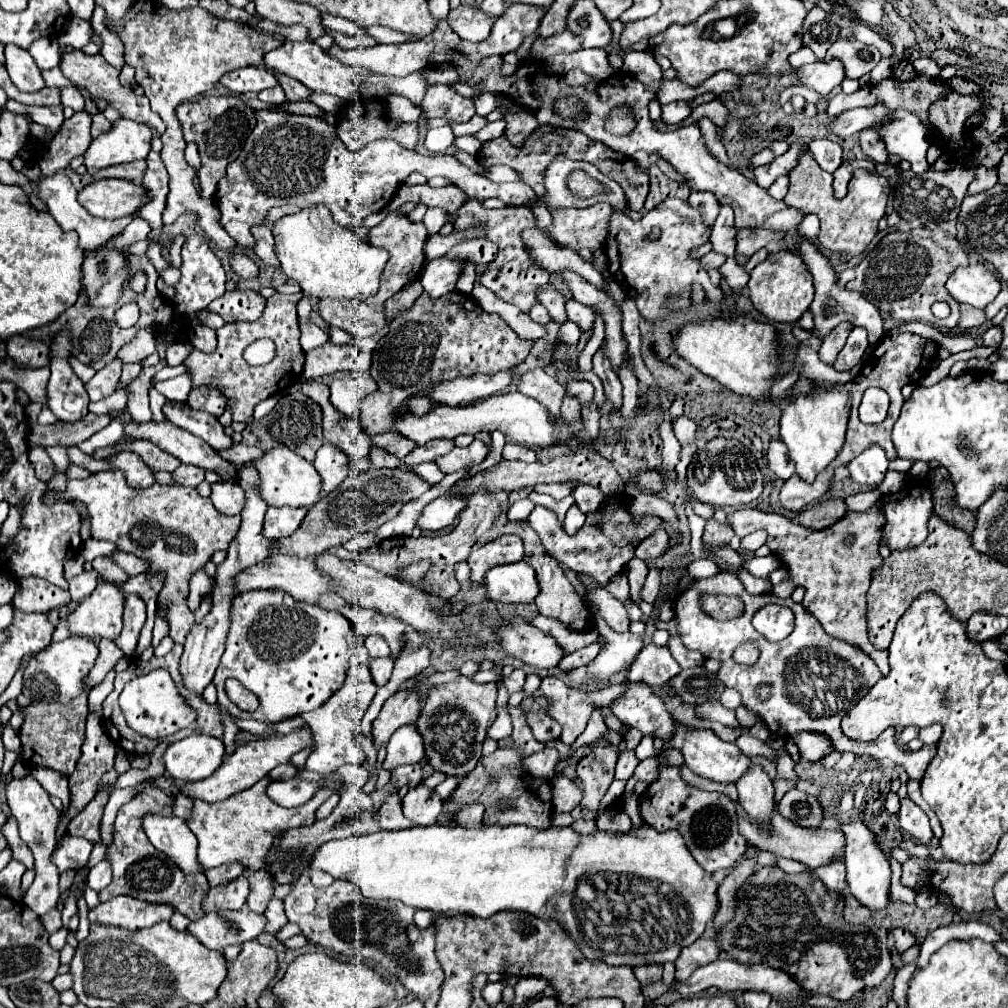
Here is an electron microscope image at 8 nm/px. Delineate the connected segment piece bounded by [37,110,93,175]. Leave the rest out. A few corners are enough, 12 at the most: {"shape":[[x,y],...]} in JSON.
{"shape":[[89,113],[63,123],[37,159],[43,175],[67,169],[93,141]]}

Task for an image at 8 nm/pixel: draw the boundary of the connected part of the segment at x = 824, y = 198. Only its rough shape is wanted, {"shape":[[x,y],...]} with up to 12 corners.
{"shape":[[811,155],[785,203],[821,221],[819,243],[855,257],[885,215],[885,177],[857,173],[843,199]]}

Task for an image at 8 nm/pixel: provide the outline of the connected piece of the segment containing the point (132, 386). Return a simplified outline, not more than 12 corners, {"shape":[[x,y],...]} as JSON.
{"shape":[[143,367],[129,385],[115,389],[127,391],[127,411],[133,419],[151,419],[149,387],[155,373],[165,367]]}

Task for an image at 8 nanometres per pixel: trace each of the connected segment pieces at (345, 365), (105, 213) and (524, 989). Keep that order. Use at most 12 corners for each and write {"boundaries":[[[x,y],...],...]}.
{"boundaries":[[[355,343],[305,353],[303,377],[369,371],[369,353]],[[103,179],[79,193],[101,219],[135,215],[149,203],[133,181]],[[521,977],[515,985],[513,1005],[521,1005],[527,995],[547,989],[543,977]]]}

